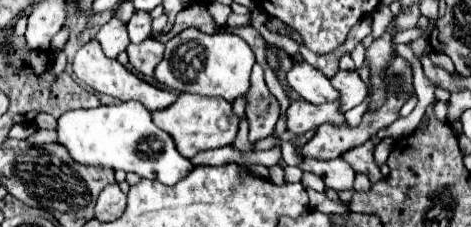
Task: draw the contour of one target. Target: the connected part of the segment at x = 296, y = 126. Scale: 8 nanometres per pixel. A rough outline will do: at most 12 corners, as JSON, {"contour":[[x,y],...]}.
{"contour":[[292,102],[288,130],[304,134],[320,124],[346,124],[340,102]]}

